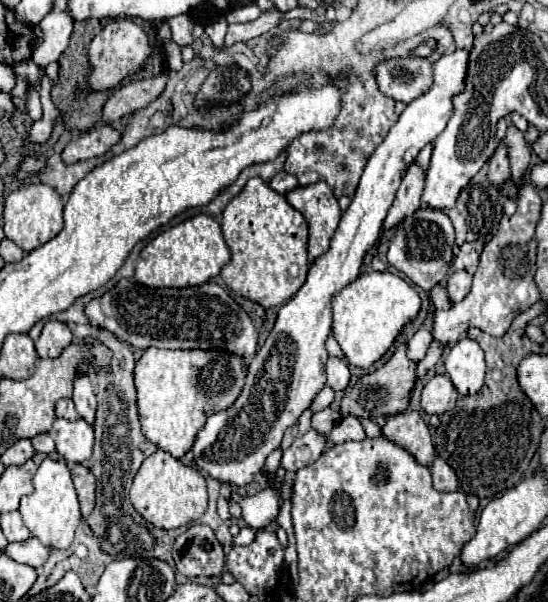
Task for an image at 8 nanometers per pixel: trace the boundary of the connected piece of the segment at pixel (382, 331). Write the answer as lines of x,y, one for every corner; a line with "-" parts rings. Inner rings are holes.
366,271
332,297
332,335
350,365
368,369
394,343
400,329
418,315
418,293
396,273

